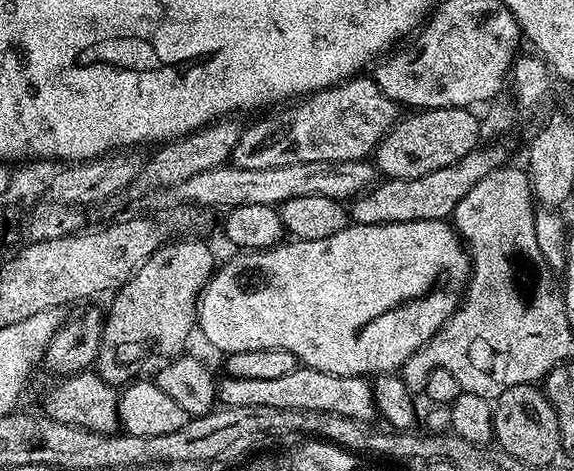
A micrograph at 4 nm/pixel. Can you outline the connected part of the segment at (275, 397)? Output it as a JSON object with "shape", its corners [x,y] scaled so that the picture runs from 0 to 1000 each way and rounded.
{"shape":[[[519,779],[486,805],[409,805],[397,796],[382,809],[382,851],[402,864],[507,864],[521,873],[577,873],[634,898],[659,883],[650,854],[650,820],[634,798],[592,800],[563,788]]]}

